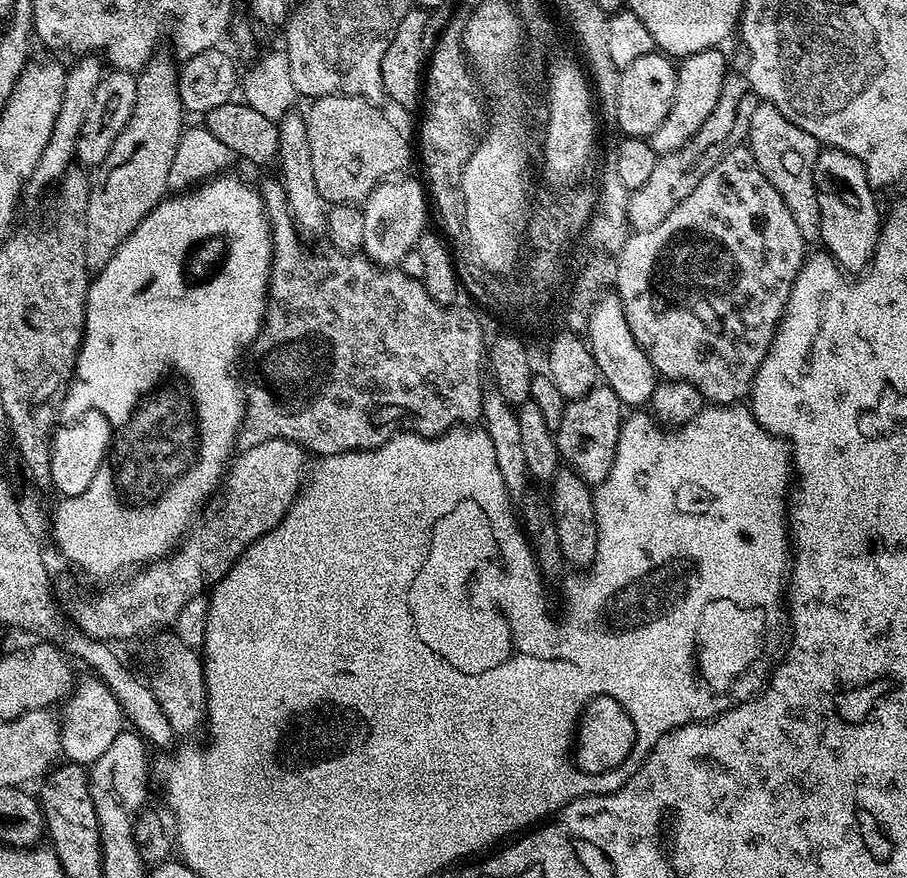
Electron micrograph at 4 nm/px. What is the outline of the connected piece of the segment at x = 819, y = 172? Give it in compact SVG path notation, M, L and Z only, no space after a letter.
M825 147L816 159L814 182L820 207L819 239L824 240L823 247L845 273L863 273L872 262L880 237L882 212L876 209L877 193L868 181L862 162L842 150Z

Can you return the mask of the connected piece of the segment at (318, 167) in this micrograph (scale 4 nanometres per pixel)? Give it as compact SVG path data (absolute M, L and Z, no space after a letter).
M318 96L311 101L312 104L306 111L306 119L304 125L306 126L306 134L310 142L310 162L314 166L314 182L318 182L318 194L322 194L322 198L329 205L347 204L360 206L367 200L372 189L377 188L379 184L383 184L389 178L395 177L395 172L400 172L408 164L408 159L413 159L414 152L408 149L408 140L387 120L386 117L380 113L381 109L375 104L371 104L368 100L363 100L360 96Z

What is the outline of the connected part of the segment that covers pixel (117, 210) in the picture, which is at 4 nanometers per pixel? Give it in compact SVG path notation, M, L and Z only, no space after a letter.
M157 54L145 68L140 69L136 76L134 114L130 114L130 122L126 122L114 146L110 146L110 154L106 154L98 166L97 172L100 173L91 181L86 202L86 266L89 270L104 268L106 262L114 258L118 246L122 246L122 242L126 242L136 227L169 195L170 162L174 158L174 150L178 150L180 133L186 127L186 113L178 90L178 64L171 55L168 56Z

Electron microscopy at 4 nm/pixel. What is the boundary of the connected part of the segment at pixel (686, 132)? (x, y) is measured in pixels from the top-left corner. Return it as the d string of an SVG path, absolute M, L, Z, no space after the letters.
M719 47L708 48L693 56L683 57L679 61L676 73L676 93L674 102L670 106L670 114L658 126L658 130L650 138L651 148L657 154L677 152L685 142L694 138L698 130L702 130L702 122L714 114L714 106L718 106L718 98L722 94L722 86L726 69L724 69L724 56Z

